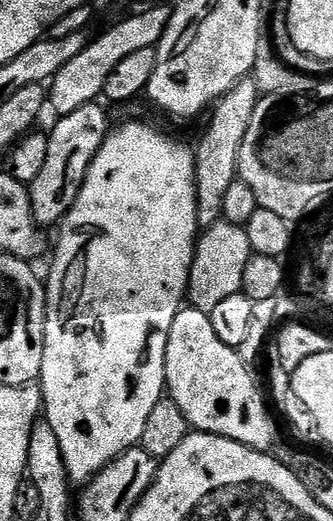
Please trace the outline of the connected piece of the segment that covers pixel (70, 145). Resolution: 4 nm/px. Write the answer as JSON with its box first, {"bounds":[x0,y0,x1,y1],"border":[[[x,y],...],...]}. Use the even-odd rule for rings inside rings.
{"bounds":[28,102,110,230],"border":[[[100,102],[78,106],[74,114],[59,117],[55,121],[57,124],[53,126],[52,132],[47,133],[50,151],[46,154],[46,162],[38,178],[34,178],[34,182],[28,189],[34,218],[45,230],[55,229],[64,223],[64,219],[68,217],[68,211],[74,206],[82,190],[88,167],[92,165],[93,158],[98,154],[104,139],[108,136],[110,125],[108,125],[108,116],[104,113],[103,106],[105,107]]]}

